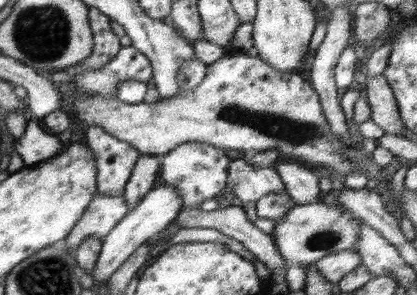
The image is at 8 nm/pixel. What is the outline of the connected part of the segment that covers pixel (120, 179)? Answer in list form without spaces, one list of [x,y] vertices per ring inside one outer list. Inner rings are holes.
[[[99,126],[85,129],[86,142],[98,161],[99,193],[120,196],[126,190],[140,153]]]

